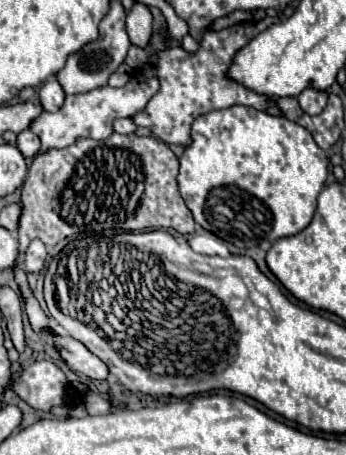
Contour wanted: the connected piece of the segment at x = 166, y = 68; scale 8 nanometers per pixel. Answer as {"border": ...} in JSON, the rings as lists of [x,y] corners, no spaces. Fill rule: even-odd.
{"border":[[[266,17],[260,21],[238,23],[238,25],[222,29],[222,31],[210,31],[204,35],[196,55],[188,55],[174,39],[164,43],[164,37],[160,33],[152,35],[150,47],[140,49],[140,47],[132,45],[128,51],[126,63],[130,67],[140,67],[140,61],[156,61],[158,79],[160,79],[160,91],[150,99],[150,103],[146,105],[144,111],[140,111],[132,117],[132,121],[138,127],[148,127],[158,139],[162,139],[168,145],[188,147],[190,145],[190,127],[192,127],[194,119],[202,117],[204,113],[216,111],[216,109],[226,109],[232,105],[248,105],[248,107],[266,111],[270,115],[282,117],[282,111],[278,111],[274,97],[250,91],[248,87],[244,87],[242,83],[238,83],[236,79],[232,79],[228,75],[236,53],[240,49],[244,49],[246,43],[250,43],[256,35],[260,35],[262,31],[272,27],[274,23],[278,23],[276,17]],[[150,49],[156,49],[158,53],[150,55]]]}

